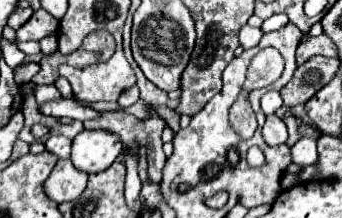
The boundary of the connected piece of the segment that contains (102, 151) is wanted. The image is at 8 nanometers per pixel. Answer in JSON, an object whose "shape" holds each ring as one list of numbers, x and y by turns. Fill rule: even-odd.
{"shape":[[82,130,72,144,72,164,86,172,96,174,112,166,122,154,122,142,116,134,106,130]]}

